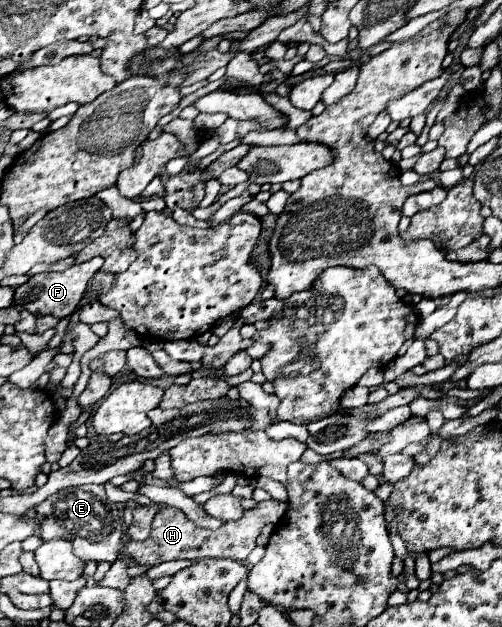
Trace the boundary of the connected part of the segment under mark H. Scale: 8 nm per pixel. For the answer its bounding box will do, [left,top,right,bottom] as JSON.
[124,500,288,570]

